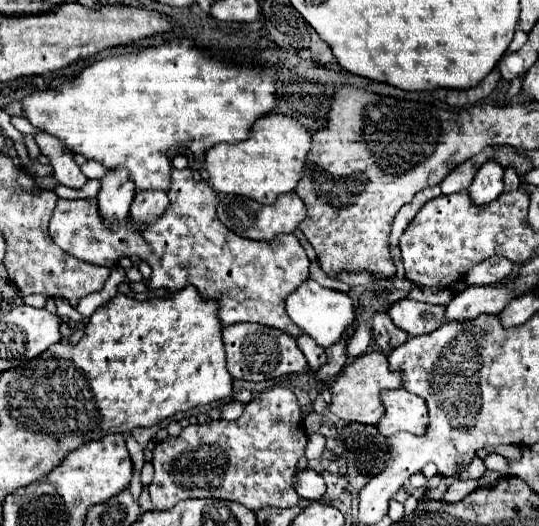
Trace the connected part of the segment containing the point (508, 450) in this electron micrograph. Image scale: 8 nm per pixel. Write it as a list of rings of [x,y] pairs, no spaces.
[[[498,445],[493,447],[493,452],[503,455],[509,460],[519,460],[521,458],[521,450],[515,445]]]

